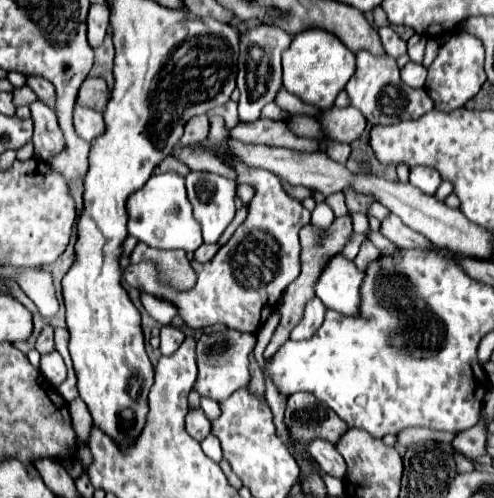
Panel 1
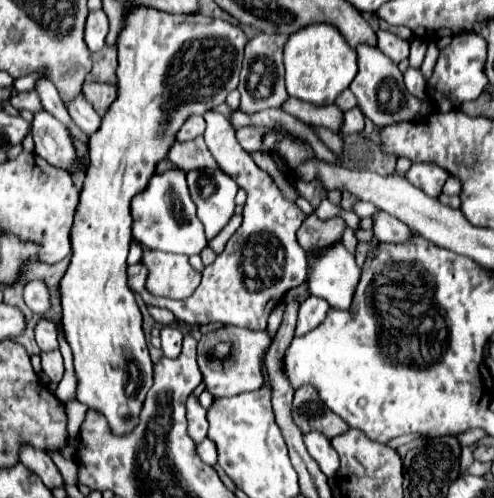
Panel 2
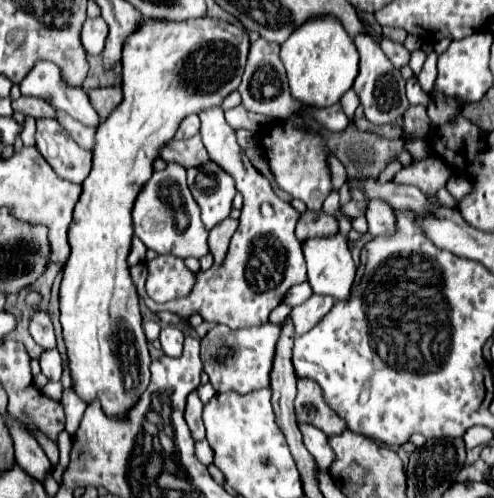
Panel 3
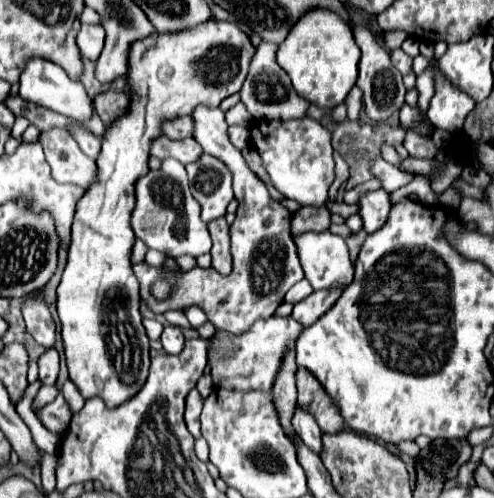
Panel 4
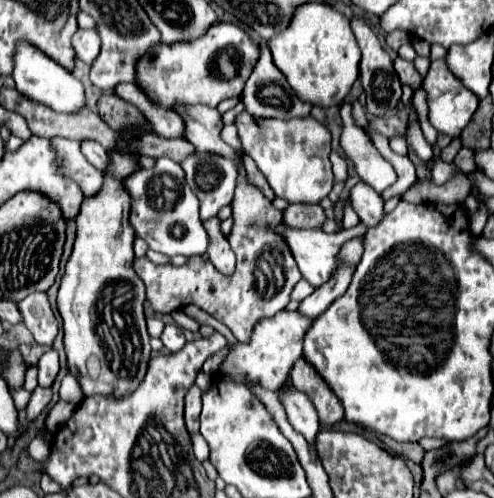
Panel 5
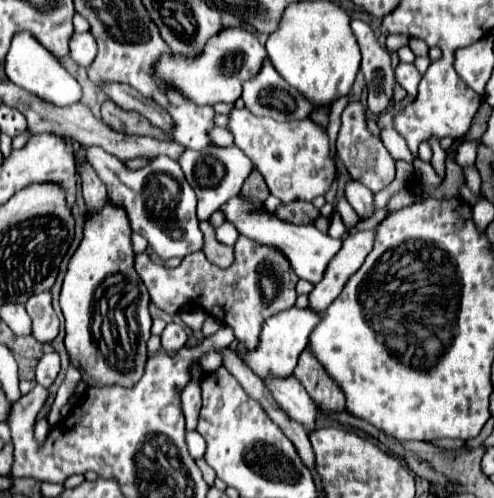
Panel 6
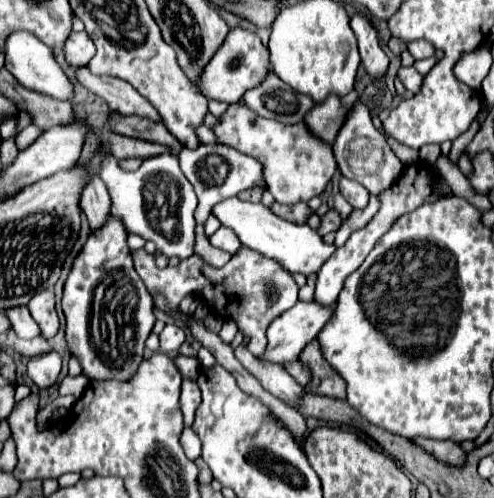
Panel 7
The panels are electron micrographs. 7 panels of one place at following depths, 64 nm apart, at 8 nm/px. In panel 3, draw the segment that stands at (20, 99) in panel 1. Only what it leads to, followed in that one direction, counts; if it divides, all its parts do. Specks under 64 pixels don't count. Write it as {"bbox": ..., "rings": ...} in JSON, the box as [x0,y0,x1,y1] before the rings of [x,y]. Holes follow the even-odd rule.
{"bbox":[12,96,56,120],"rings":[[[20,96],[18,100],[12,100],[12,108],[14,108],[14,112],[22,112],[24,116],[32,116],[34,120],[40,120],[40,118],[56,118],[56,112],[52,110],[52,106],[44,104],[38,98]]]}

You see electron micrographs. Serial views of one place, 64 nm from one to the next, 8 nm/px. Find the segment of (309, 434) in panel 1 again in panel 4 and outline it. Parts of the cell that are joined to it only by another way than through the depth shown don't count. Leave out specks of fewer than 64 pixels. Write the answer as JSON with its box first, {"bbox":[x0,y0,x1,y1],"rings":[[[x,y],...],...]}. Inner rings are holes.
{"bbox":[296,368,344,432],"rings":[[[302,368],[296,370],[296,386],[298,386],[298,404],[314,414],[322,432],[340,432],[344,426],[344,418],[336,404],[332,404],[330,396],[324,392],[324,386]]]}

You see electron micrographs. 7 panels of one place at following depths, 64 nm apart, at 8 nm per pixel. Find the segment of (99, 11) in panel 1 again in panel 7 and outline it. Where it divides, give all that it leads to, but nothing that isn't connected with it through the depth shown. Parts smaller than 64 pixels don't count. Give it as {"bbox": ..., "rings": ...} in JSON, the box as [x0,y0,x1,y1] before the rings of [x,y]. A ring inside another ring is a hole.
{"bbox":[64,32,96,66],"rings":[[[72,32],[64,44],[64,56],[70,66],[86,66],[96,54],[96,46],[86,32]]]}

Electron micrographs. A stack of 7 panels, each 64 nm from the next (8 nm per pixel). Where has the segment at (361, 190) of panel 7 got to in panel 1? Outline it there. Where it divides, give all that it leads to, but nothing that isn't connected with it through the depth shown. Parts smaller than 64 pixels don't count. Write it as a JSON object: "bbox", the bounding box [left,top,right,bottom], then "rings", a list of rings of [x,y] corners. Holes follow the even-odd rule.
{"bbox":[380,214,432,248],"rings":[[[388,214],[380,222],[380,234],[384,238],[388,238],[390,242],[394,242],[398,248],[428,248],[428,246],[432,246],[432,242],[428,242],[418,232],[410,230],[398,216],[392,216],[392,214]]]}

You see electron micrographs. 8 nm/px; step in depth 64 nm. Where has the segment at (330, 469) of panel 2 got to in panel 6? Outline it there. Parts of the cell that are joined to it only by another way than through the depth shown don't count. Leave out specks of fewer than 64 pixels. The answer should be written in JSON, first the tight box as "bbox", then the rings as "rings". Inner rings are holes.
{"bbox":[264,376,318,430],"rings":[[[268,376],[268,380],[264,380],[264,384],[272,392],[272,396],[276,398],[276,402],[294,420],[302,422],[308,430],[314,430],[314,420],[316,420],[316,414],[318,414],[316,404],[308,396],[308,392],[304,390],[304,386],[294,376],[286,376],[286,378]]]}

